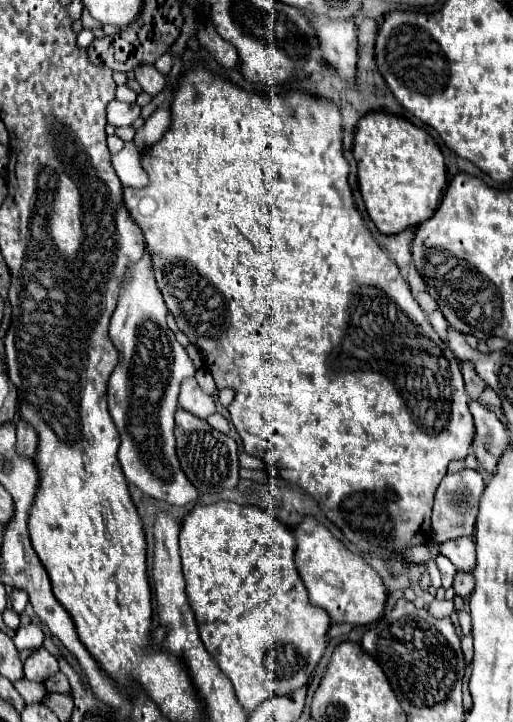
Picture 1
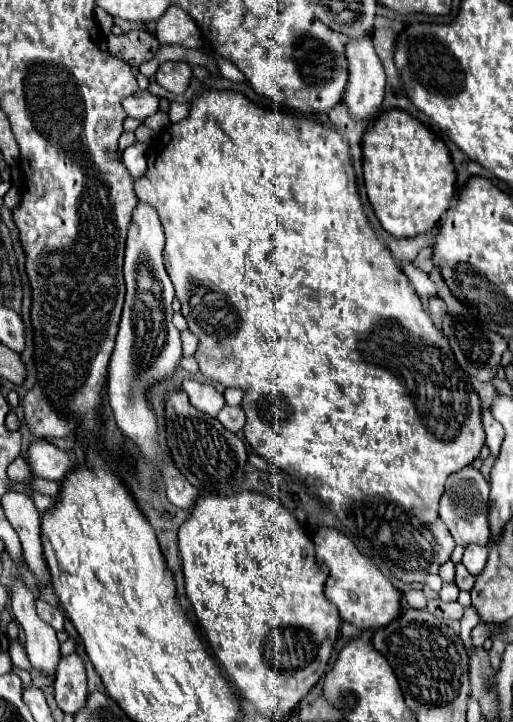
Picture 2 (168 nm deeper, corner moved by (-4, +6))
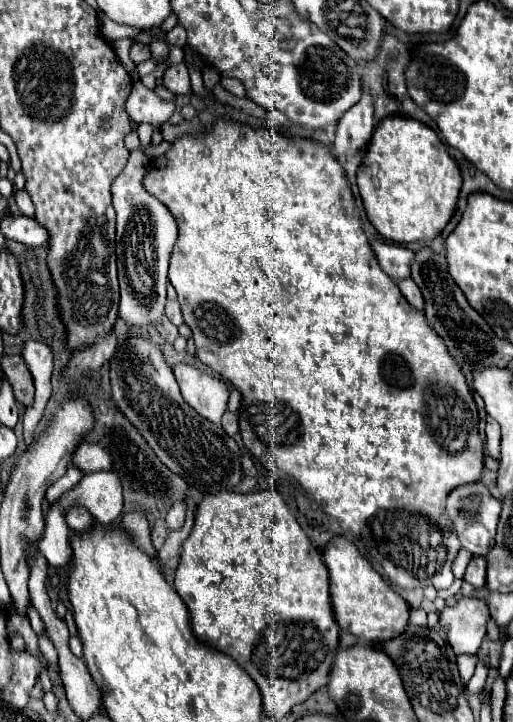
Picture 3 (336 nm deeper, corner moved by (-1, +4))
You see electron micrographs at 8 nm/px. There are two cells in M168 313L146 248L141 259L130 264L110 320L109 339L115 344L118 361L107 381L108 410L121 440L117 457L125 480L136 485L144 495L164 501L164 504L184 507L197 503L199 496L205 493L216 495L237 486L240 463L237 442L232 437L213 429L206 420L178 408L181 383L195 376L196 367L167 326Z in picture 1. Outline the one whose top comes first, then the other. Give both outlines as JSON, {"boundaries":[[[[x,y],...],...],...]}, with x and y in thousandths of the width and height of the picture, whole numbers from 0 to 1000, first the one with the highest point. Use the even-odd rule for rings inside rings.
{"boundaries":[[[[285,343],[275,359],[253,366],[244,389],[238,391],[228,427],[214,443],[212,470],[224,476],[230,500],[209,528],[211,568],[236,609],[228,633],[244,665],[265,672],[281,686],[320,694],[320,698],[359,702],[374,695],[384,697],[388,684],[353,651],[343,629],[339,575],[347,565],[353,530],[380,521],[382,508],[361,482],[341,470],[341,461],[326,452],[327,434],[302,388],[292,349]]],[[[345,565],[339,582],[343,629],[353,651],[365,659],[365,665],[380,673],[388,687],[400,683],[421,686],[429,680],[462,673],[468,666],[462,612],[444,601],[415,594],[402,582],[388,580],[353,565]]]]}

